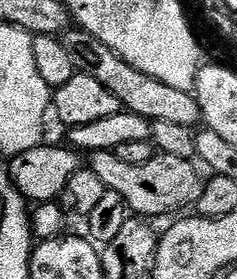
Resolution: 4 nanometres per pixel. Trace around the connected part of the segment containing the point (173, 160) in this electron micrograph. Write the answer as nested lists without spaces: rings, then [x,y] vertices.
[[[115,151],[94,152],[90,156],[90,166],[94,170],[94,174],[98,174],[98,178],[102,181],[105,190],[114,194],[122,194],[125,205],[129,209],[133,208],[135,215],[140,218],[152,218],[148,216],[164,216],[167,212],[175,210],[179,204],[184,204],[193,199],[194,189],[197,187],[196,172],[192,169],[194,166],[192,160],[183,160],[174,154],[166,154],[160,152],[154,154],[149,160],[144,162],[122,162],[122,158],[118,158]]]

